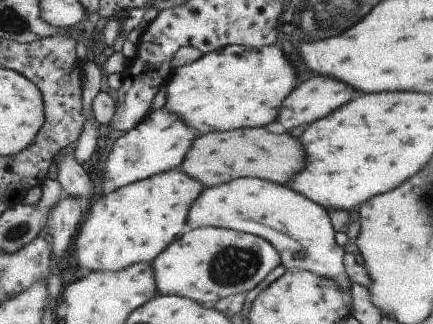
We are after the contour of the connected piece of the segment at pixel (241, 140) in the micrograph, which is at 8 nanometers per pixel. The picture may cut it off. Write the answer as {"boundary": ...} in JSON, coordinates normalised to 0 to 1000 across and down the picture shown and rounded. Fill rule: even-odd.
{"boundary":[[[610,392],[462,414],[416,512],[473,577],[506,574],[561,546],[589,546],[644,568],[667,568],[704,506],[704,463],[672,414],[630,414]]]}

